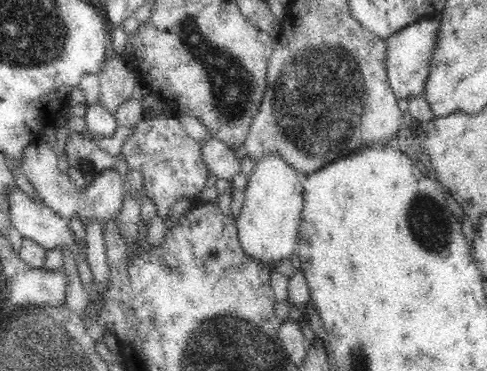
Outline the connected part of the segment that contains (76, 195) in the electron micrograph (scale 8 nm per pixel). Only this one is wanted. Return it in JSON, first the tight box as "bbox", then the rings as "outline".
{"bbox":[18,139,126,223],"outline":[[[39,139],[31,142],[20,153],[22,153],[22,156],[18,161],[22,174],[32,183],[42,202],[62,218],[70,220],[77,215],[84,223],[89,218],[95,218],[102,223],[104,219],[112,218],[114,214],[120,212],[126,190],[122,176],[118,174],[115,168],[102,170],[92,181],[92,184],[80,190],[76,187],[68,172],[63,173],[59,169],[59,157],[56,155],[54,146],[49,146],[46,141]]]}

